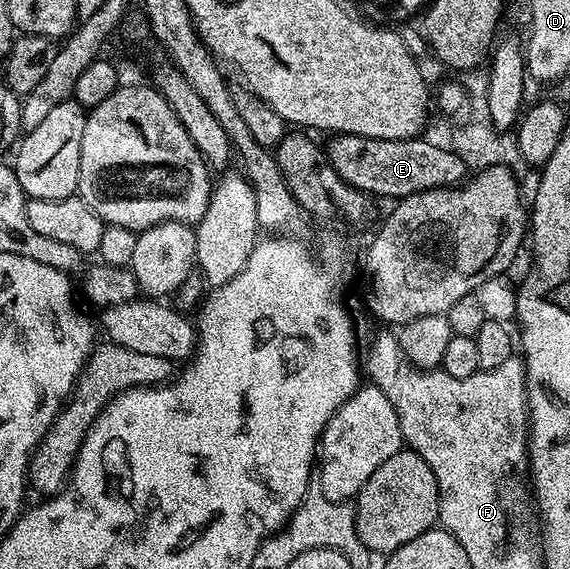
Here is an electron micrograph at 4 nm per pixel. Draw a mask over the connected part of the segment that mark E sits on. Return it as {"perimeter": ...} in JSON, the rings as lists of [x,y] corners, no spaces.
{"perimeter":[[[336,134],[331,144],[325,147],[328,161],[337,169],[337,173],[351,187],[363,192],[368,197],[380,195],[383,199],[398,201],[409,197],[413,193],[421,193],[438,187],[454,187],[466,180],[469,170],[461,161],[461,157],[455,154],[450,146],[438,147],[430,143],[427,137],[416,137],[413,139],[366,139],[360,135]]]}

